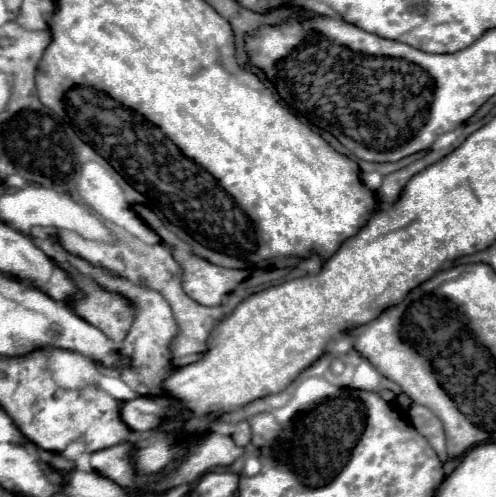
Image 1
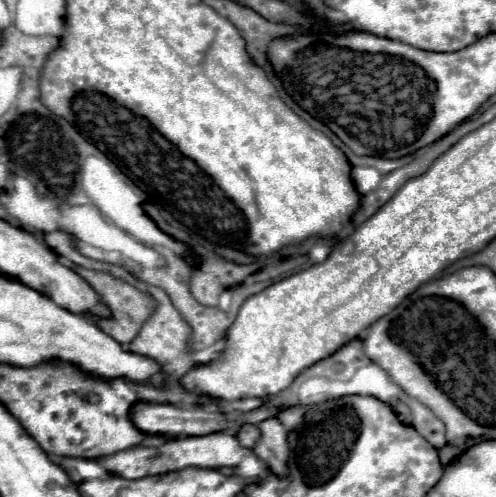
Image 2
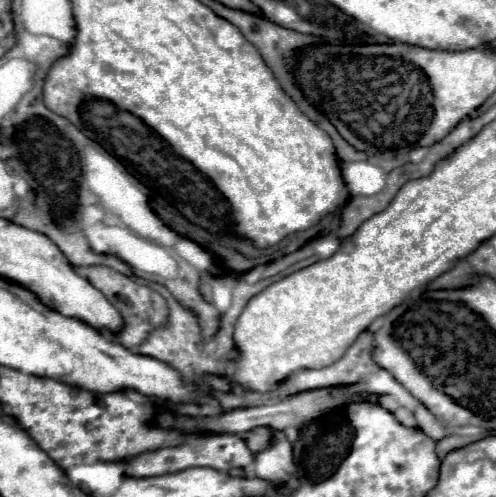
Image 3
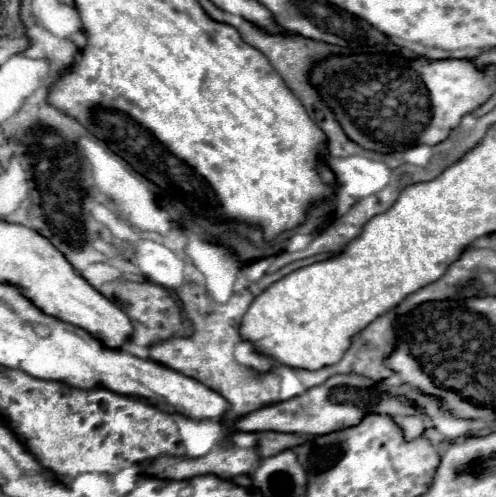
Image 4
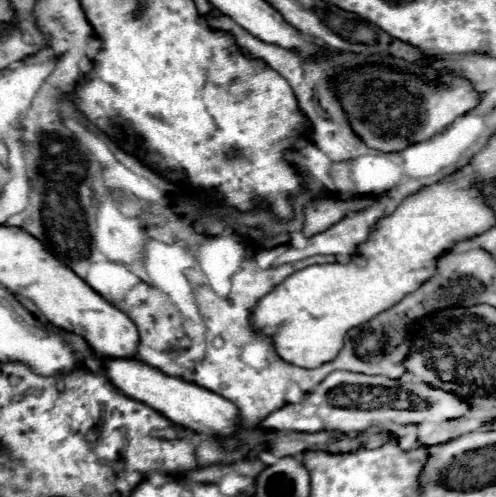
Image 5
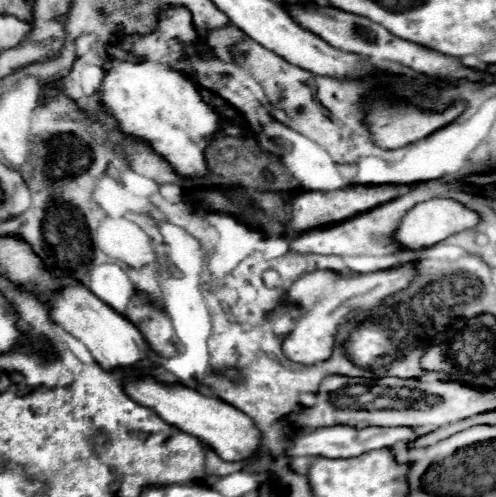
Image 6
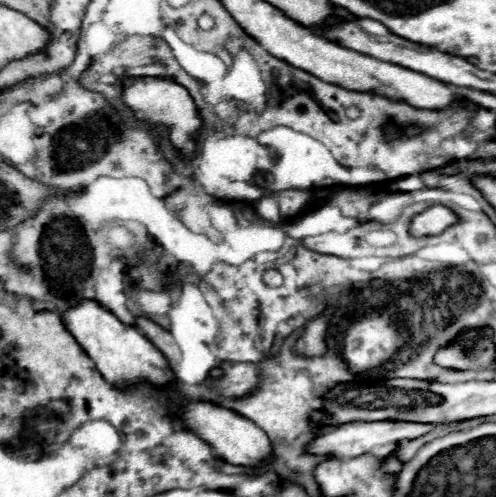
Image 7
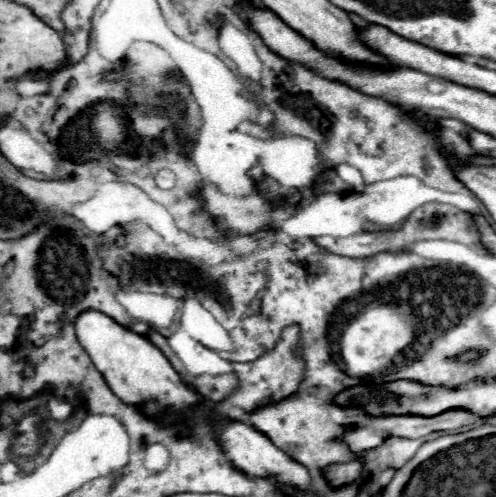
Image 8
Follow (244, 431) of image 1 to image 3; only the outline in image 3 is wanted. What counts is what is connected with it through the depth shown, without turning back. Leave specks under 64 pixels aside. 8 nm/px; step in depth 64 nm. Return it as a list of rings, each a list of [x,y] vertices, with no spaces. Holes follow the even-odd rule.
[[[252,428],[248,432],[244,432],[244,442],[248,444],[248,448],[252,448],[252,452],[260,452],[260,448],[264,448],[264,444],[268,444],[268,436],[272,436],[272,432],[268,428]]]

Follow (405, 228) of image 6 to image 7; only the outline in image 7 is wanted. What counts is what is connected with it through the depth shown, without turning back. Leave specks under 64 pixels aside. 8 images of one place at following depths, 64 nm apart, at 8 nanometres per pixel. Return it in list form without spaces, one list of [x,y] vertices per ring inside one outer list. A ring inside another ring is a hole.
[[[432,204],[432,206],[424,208],[422,212],[418,212],[410,220],[408,234],[414,236],[414,238],[420,238],[420,236],[438,236],[446,228],[454,226],[456,222],[458,222],[458,214],[452,208],[448,208],[444,204]]]

